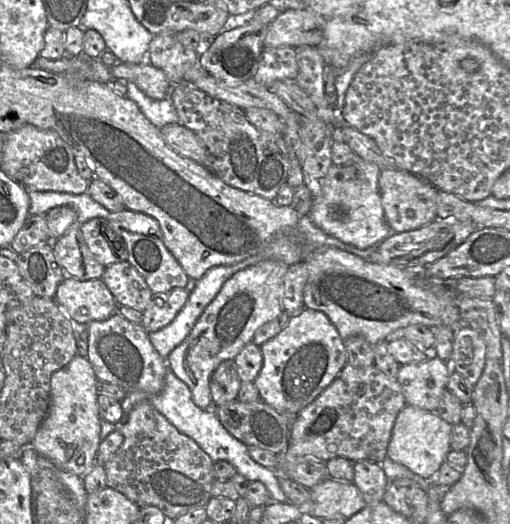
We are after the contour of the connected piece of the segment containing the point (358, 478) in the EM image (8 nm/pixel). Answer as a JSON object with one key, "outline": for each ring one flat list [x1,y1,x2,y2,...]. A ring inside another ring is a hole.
{"outline":[[358,461,353,464,353,484,361,492,367,505,383,501,388,487,388,478,381,464]]}

